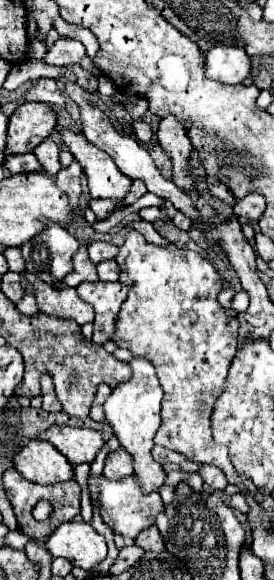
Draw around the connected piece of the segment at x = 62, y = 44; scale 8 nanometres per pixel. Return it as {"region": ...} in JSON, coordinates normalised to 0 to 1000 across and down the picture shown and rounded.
{"region":[[[212,64],[212,71],[175,84],[161,105],[175,112],[241,112],[248,116],[248,112],[292,109],[307,95],[314,95],[314,84],[292,71]]]}

